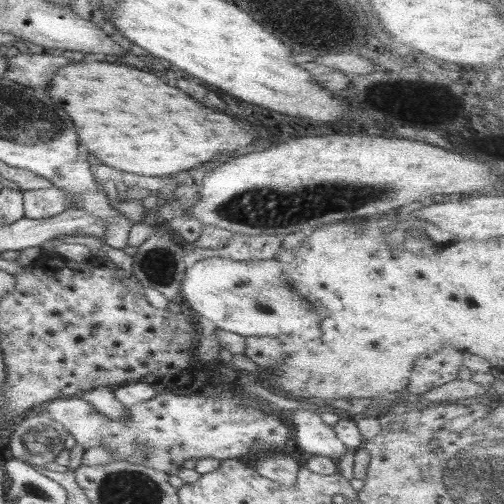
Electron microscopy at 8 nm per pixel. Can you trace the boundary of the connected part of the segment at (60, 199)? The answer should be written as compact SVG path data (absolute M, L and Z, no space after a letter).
M54 186L40 190L29 190L23 193L25 217L42 219L56 216L69 208L67 192Z

